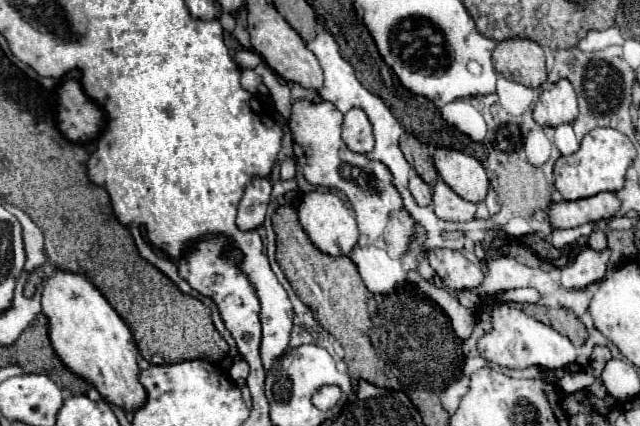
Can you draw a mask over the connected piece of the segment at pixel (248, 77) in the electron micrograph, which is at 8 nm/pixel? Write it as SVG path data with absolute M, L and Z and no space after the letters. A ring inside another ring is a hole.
M242 69L242 79L240 79L242 87L250 93L256 93L258 91L258 85L262 83L262 77L254 71L254 69Z

